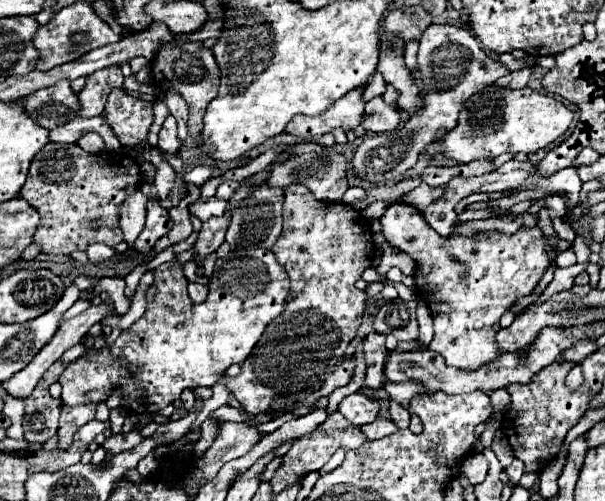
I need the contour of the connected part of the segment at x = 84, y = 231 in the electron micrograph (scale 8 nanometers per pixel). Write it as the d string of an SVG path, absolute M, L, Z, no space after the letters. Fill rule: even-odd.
M50 142L42 148L28 172L28 180L20 190L20 196L28 200L40 212L40 226L32 236L32 242L40 246L44 254L72 254L76 250L86 250L90 244L104 242L108 246L116 246L124 240L122 228L118 224L118 210L122 202L138 190L138 166L130 156L116 154L116 152L102 152L102 154L88 154L78 144L56 144ZM92 222L100 222L102 226L92 228Z

